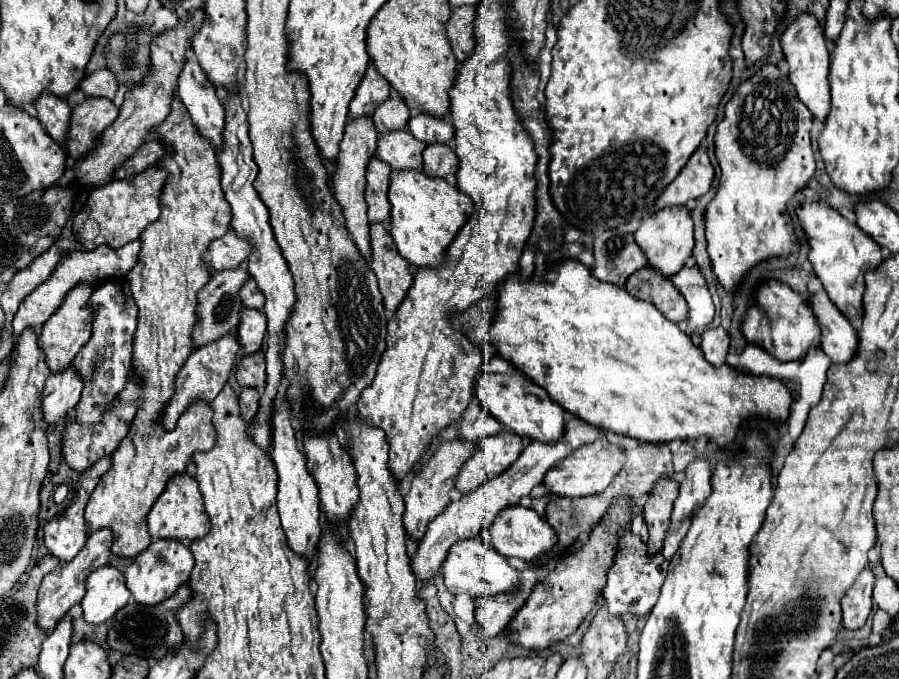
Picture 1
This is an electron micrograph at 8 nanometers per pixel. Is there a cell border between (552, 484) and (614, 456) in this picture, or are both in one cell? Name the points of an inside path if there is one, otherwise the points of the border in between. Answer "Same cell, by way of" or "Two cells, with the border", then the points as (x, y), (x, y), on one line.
Same cell, by way of (552, 479)

